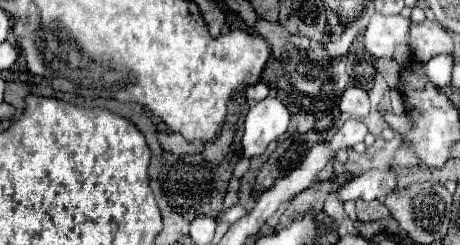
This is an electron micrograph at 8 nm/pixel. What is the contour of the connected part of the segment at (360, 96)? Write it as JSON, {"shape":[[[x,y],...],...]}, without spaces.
{"shape":[[[348,88],[342,94],[340,110],[346,112],[346,114],[350,114],[350,116],[356,116],[356,118],[366,118],[368,112],[370,112],[368,92],[362,90],[362,88]]]}

